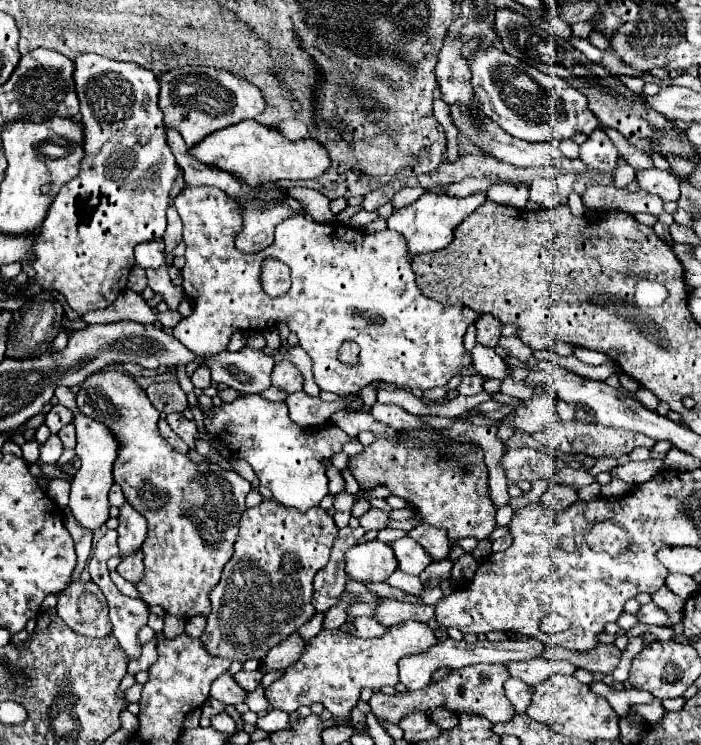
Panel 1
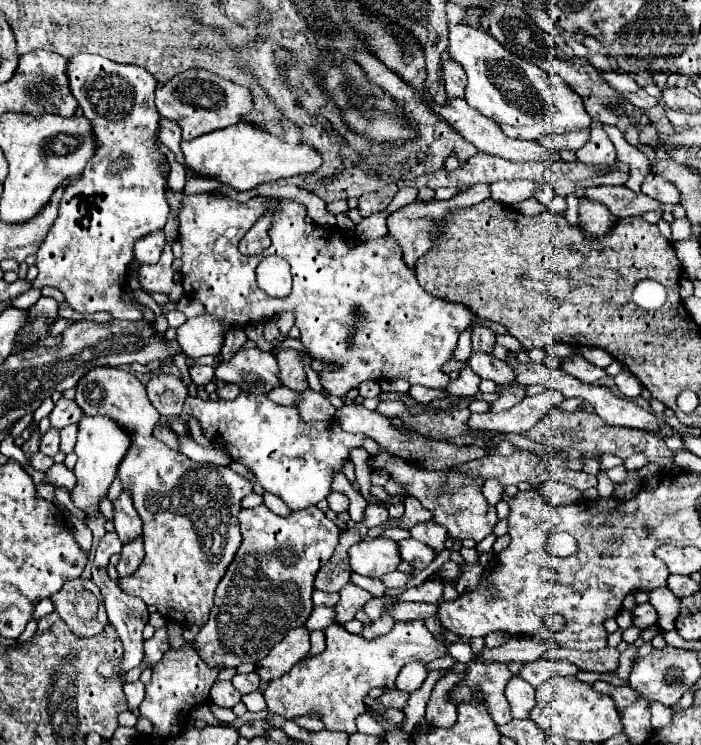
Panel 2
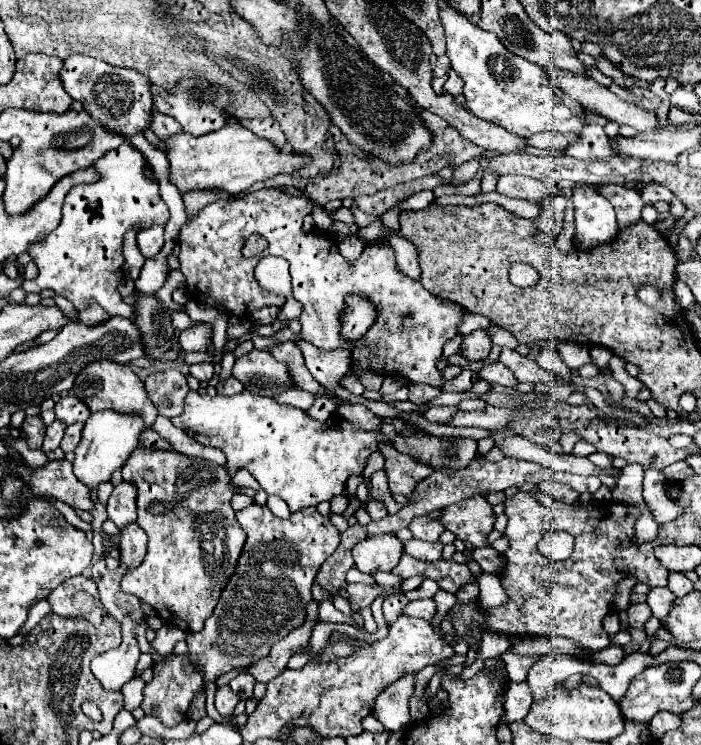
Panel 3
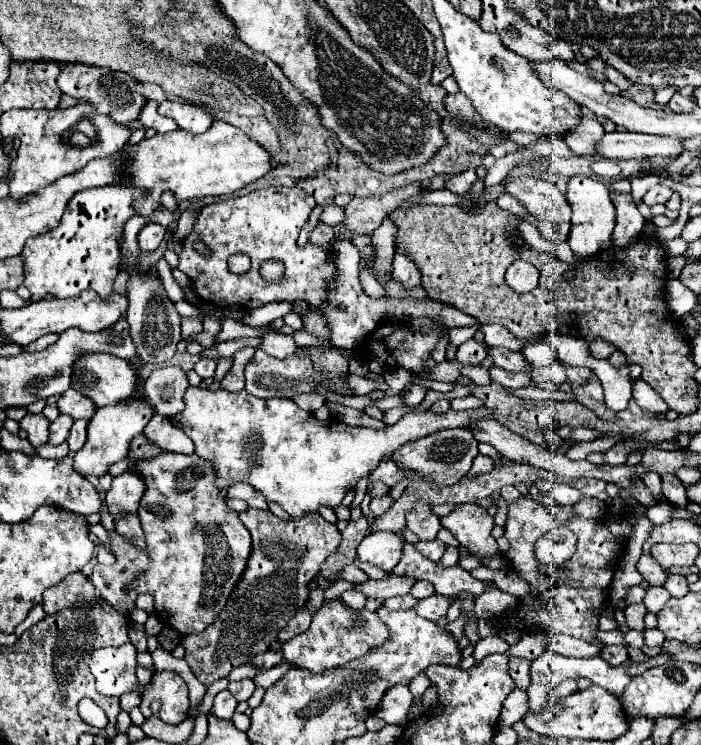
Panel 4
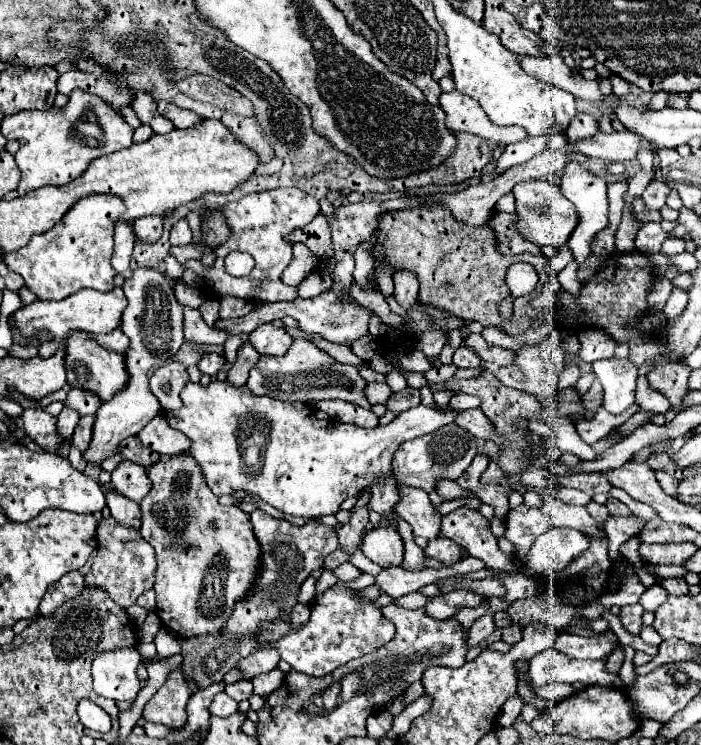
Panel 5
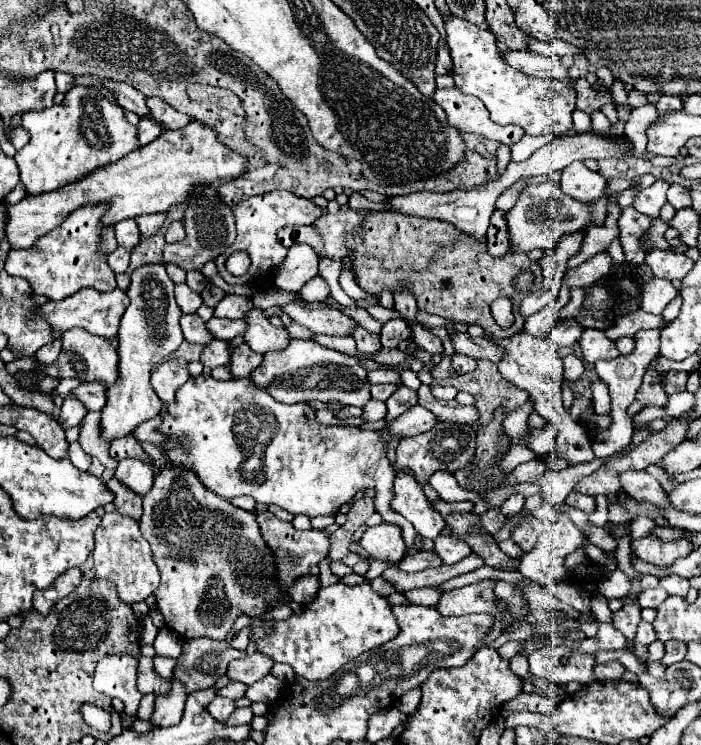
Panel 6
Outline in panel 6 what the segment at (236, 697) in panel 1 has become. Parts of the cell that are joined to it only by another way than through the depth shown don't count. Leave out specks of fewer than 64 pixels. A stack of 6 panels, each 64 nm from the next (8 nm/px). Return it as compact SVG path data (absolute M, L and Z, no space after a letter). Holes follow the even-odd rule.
M216 696L212 700L212 704L208 706L208 712L218 720L218 722L224 722L232 712L234 712L234 702L228 700L228 698L222 698L222 696Z

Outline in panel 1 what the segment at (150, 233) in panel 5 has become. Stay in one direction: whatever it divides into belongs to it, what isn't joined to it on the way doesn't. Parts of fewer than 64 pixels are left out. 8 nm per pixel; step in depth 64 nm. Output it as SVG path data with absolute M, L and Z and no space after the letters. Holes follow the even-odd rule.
M156 240L152 244L138 244L136 246L136 264L142 268L162 268L166 264L164 242Z

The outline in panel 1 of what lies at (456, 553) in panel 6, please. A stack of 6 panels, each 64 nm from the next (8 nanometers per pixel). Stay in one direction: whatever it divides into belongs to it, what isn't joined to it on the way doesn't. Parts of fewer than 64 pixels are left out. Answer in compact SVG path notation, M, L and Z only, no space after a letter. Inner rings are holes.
M410 536L390 542L390 548L394 550L394 556L398 560L398 570L406 574L418 576L430 564L424 548L420 548L420 544L416 544L416 540L412 540Z

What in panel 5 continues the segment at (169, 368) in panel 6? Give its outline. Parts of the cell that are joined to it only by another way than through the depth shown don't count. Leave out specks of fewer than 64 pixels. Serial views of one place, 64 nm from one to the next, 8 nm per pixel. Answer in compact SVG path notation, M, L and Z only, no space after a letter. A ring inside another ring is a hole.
M168 362L150 376L150 390L158 398L162 412L182 408L180 392L184 390L188 381L188 372L180 362Z

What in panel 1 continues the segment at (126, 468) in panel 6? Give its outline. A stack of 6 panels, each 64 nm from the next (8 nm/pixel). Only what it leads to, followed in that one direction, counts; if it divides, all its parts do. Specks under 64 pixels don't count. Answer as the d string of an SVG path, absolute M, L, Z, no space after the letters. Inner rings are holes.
M128 502L120 506L120 526L118 526L118 546L120 546L120 556L132 556L136 554L146 536L148 536L148 524L142 514L138 514Z

